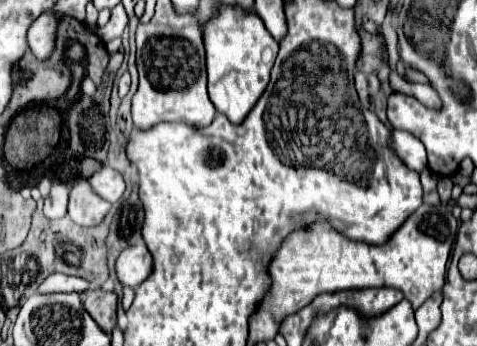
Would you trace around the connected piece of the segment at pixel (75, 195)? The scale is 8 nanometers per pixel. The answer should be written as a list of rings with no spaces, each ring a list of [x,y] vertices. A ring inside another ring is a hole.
[[[79,179],[69,195],[69,217],[83,227],[95,227],[99,225],[107,211],[111,209],[111,203],[107,203],[105,199],[99,199],[99,195],[95,195],[95,191],[91,191],[89,181]]]

